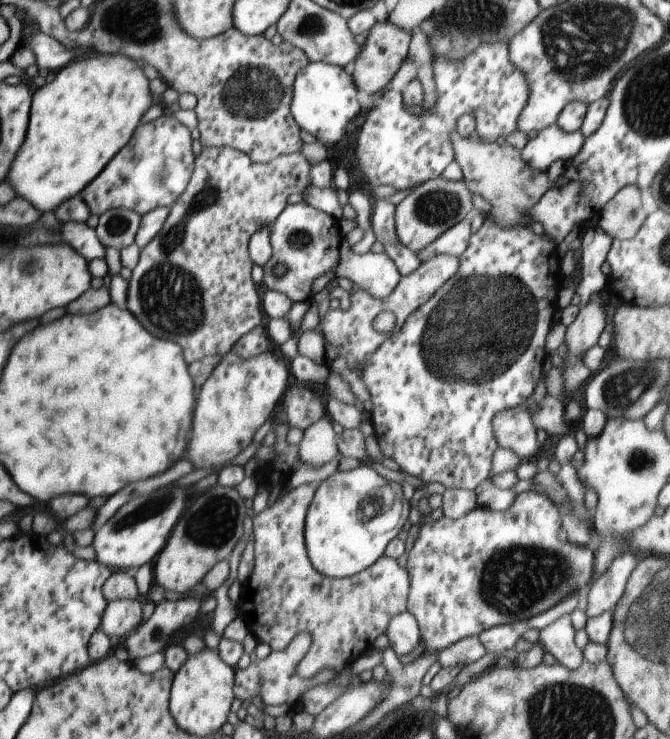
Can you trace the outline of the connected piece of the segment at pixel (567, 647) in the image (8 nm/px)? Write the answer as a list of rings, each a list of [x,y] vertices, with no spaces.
[[[561,615],[539,631],[538,641],[553,655],[554,662],[565,665],[571,670],[579,668],[585,657],[573,641],[574,627],[570,615]]]

